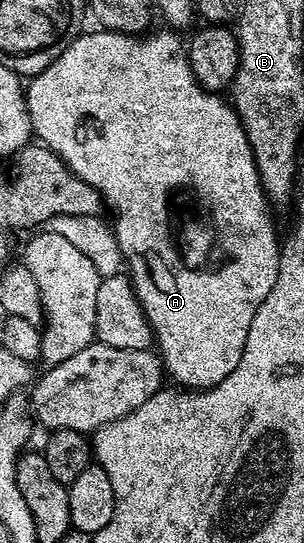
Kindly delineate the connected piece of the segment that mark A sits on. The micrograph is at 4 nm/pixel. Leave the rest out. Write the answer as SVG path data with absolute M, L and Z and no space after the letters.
M95 30L96 32L81 31L76 39L70 41L66 46L66 50L62 50L62 54L58 54L58 58L54 58L54 62L50 62L50 66L46 66L46 70L37 72L31 77L26 84L26 99L28 101L28 113L30 114L30 122L32 123L32 131L35 139L44 147L49 148L52 153L78 178L82 178L82 182L86 182L90 186L94 186L94 190L101 198L103 207L112 211L112 220L110 219L110 227L112 233L116 235L116 241L120 247L121 257L126 261L126 275L132 281L132 288L136 292L137 301L141 304L145 318L148 320L149 326L152 328L155 347L158 349L158 355L164 365L164 371L169 381L173 380L173 385L179 386L184 390L203 390L214 387L218 382L222 382L234 370L234 366L238 366L238 362L242 362L242 354L246 346L246 334L250 334L250 322L254 322L254 314L258 310L258 306L262 306L262 302L266 298L266 294L270 294L270 290L274 286L274 282L278 282L278 274L280 273L280 253L282 251L281 237L276 237L276 228L272 225L272 212L268 195L264 193L264 187L260 181L258 174L258 166L254 162L254 154L250 142L246 138L246 130L242 126L240 116L236 113L235 108L223 95L215 92L208 92L197 82L188 61L186 44L179 40L177 33L172 30L163 30L164 32L149 31L147 34L129 34L127 32L105 32L103 30Z

